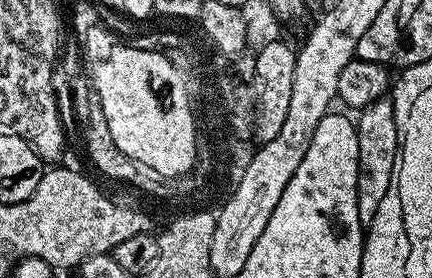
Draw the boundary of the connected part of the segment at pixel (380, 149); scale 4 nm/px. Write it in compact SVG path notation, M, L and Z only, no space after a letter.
M384 96L360 109L354 119L357 132L357 152L359 167L357 168L357 212L364 224L369 224L377 212L381 200L385 200L385 192L389 192L389 184L393 184L395 161L399 159L399 137L397 136L397 120L395 119L395 103Z

